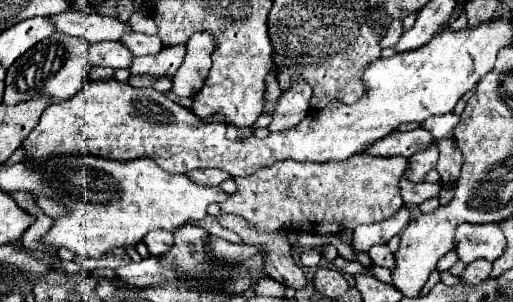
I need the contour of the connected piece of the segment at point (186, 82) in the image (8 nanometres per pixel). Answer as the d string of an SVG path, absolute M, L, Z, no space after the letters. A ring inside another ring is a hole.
M197 32L187 42L185 62L173 76L173 94L177 96L195 96L211 66L211 54L217 48L217 40L209 32Z

